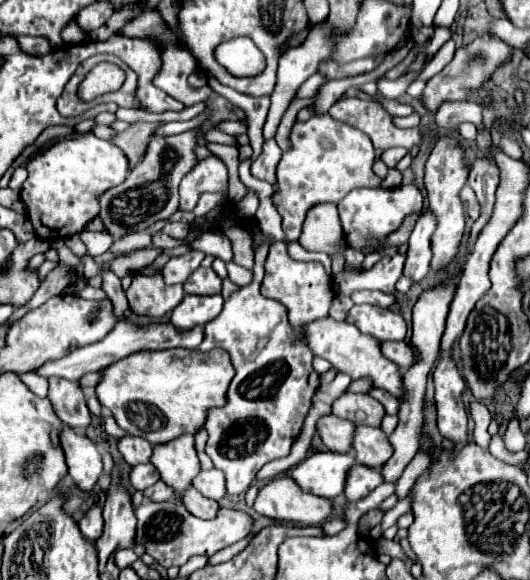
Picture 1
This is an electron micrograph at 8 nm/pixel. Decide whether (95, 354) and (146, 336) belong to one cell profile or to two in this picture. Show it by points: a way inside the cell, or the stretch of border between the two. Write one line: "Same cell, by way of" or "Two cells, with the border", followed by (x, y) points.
Same cell, by way of (121, 339)

